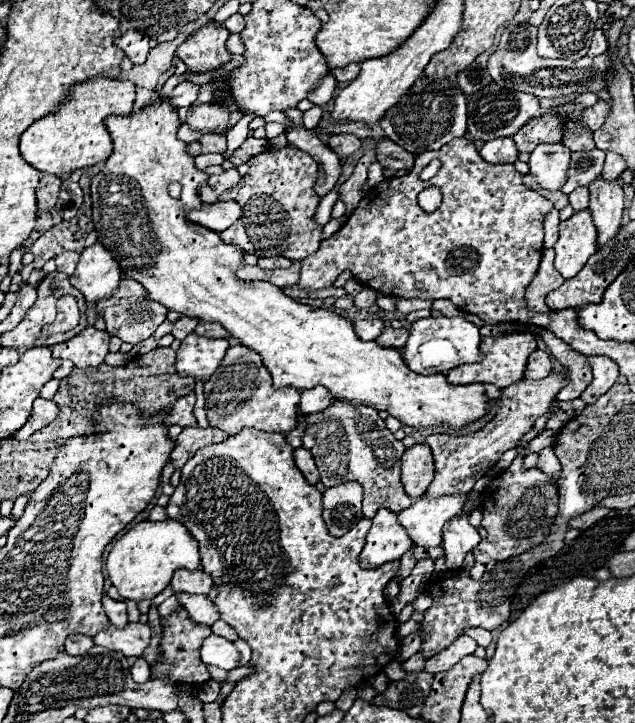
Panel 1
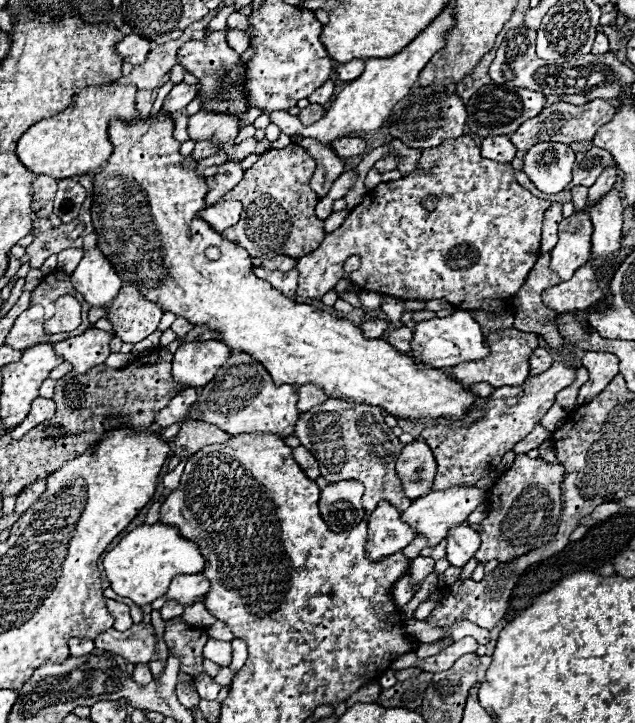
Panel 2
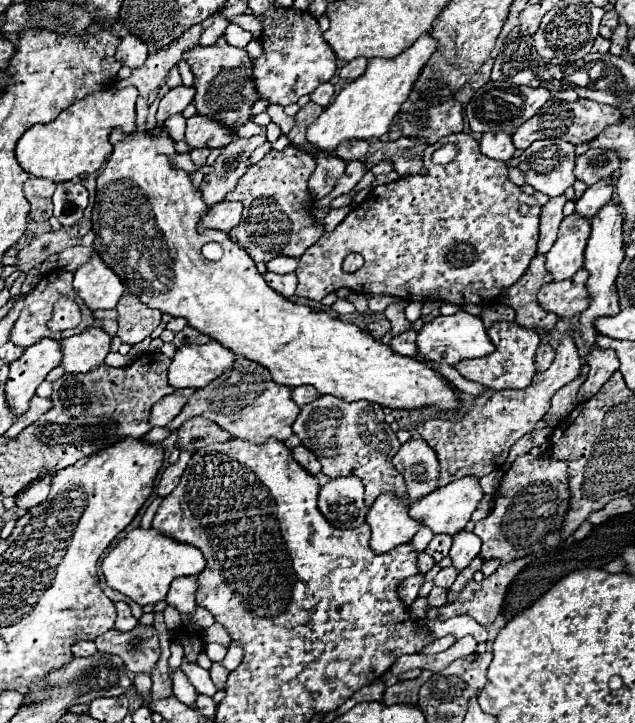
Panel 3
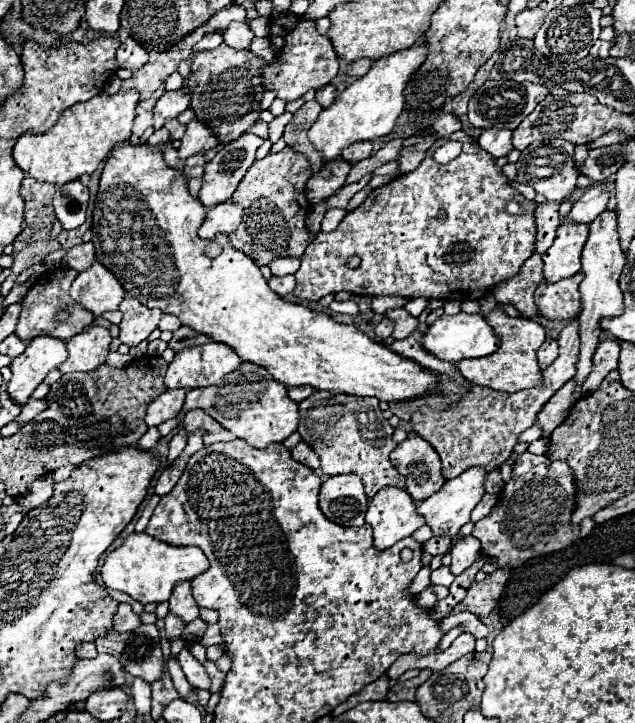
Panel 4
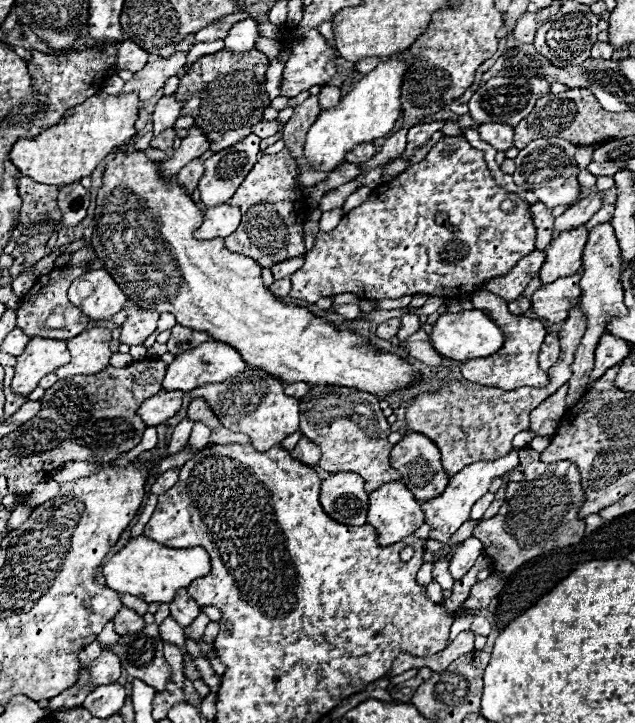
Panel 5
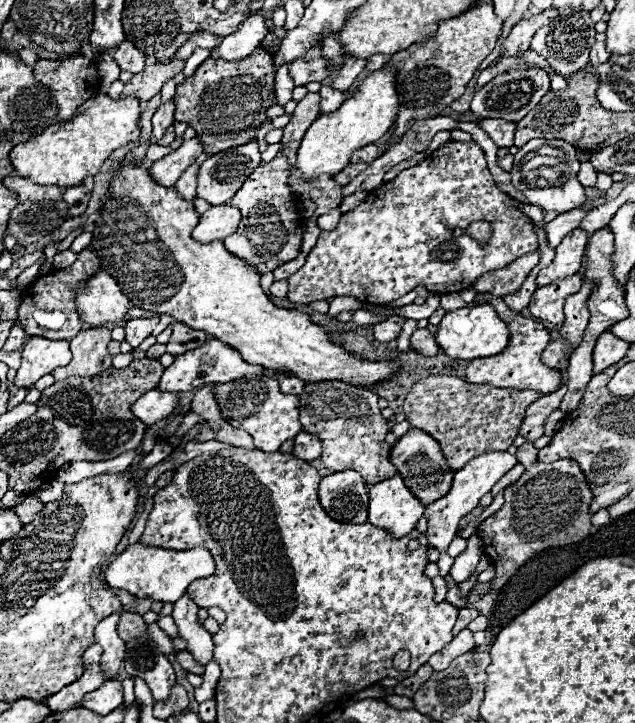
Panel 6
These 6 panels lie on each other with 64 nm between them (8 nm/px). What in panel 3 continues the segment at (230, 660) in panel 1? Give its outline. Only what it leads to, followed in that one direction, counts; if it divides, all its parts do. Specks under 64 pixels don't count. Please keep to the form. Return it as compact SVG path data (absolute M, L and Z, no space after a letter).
M212 642L212 644L206 644L206 646L204 646L204 650L206 650L206 654L208 654L208 658L210 658L212 662L220 662L220 658L224 658L224 654L226 654L228 646Z

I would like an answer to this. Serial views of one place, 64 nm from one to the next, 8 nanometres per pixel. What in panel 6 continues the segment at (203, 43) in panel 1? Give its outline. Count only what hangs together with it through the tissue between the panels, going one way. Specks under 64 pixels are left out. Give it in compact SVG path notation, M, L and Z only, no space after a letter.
M254 50L244 62L222 62L208 58L192 78L186 78L176 88L176 114L178 122L188 122L204 144L206 154L218 154L234 146L256 140L256 128L262 126L268 116L266 110L276 104L272 94L274 86L274 58L268 50Z

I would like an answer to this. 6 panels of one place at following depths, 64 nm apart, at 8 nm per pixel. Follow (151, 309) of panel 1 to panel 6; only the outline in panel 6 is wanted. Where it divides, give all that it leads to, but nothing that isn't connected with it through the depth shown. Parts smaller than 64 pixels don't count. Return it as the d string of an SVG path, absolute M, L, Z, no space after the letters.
M132 318L132 320L128 320L128 324L124 328L126 342L136 348L140 342L144 342L152 334L156 324L158 324L158 318Z

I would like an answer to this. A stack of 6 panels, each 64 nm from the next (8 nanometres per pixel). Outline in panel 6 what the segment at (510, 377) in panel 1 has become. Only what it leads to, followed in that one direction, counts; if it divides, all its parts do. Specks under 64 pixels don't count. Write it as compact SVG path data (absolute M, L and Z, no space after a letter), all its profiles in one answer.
M490 296L488 300L480 300L488 302L496 308L496 312L500 314L500 318L504 318L504 322L508 322L510 328L510 344L506 346L504 352L490 356L490 358L474 358L470 360L468 368L466 368L466 380L472 384L490 384L496 388L514 388L514 390L536 390L542 394L554 392L560 388L562 382L562 374L556 368L548 368L544 366L544 362L540 360L544 348L550 342L550 332L540 324L534 322L530 318L524 318L520 314L516 314L514 310L510 310L500 296Z

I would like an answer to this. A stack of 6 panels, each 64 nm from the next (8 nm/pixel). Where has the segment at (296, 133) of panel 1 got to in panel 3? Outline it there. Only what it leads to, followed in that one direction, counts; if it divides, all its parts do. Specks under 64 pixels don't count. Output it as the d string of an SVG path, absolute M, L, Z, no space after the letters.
M318 150L318 160L316 160L316 170L308 180L308 190L312 192L312 196L316 200L324 198L326 194L332 192L332 188L336 186L338 178L342 178L342 174L346 172L346 162L342 158L328 158L328 154L320 154Z

